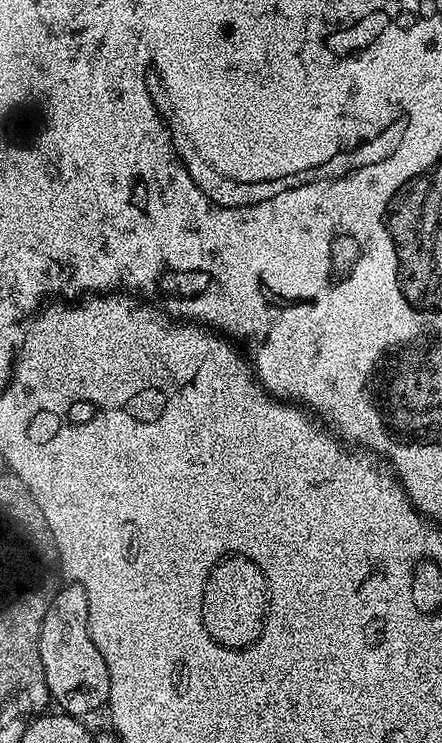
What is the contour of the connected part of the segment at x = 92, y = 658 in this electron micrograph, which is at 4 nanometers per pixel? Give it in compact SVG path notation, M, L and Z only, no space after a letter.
M75 582L65 583L60 593L48 602L46 618L40 631L40 657L46 678L48 695L61 713L77 718L88 718L91 712L105 707L110 694L110 674L106 662L94 646L88 629L86 590Z

